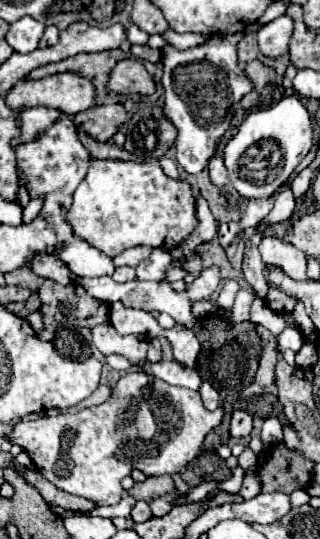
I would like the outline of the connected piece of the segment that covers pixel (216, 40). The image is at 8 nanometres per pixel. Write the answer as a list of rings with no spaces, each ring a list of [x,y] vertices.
[[[232,33],[232,35],[210,35],[208,41],[204,41],[198,47],[192,49],[176,49],[172,45],[166,45],[162,49],[162,65],[164,65],[164,111],[166,117],[178,127],[178,139],[176,139],[176,159],[178,165],[186,173],[198,175],[200,171],[206,169],[210,157],[216,153],[216,145],[220,137],[226,133],[230,127],[230,119],[234,117],[234,103],[238,103],[250,89],[252,83],[246,77],[242,69],[238,69],[238,43],[244,37],[244,33]]]

